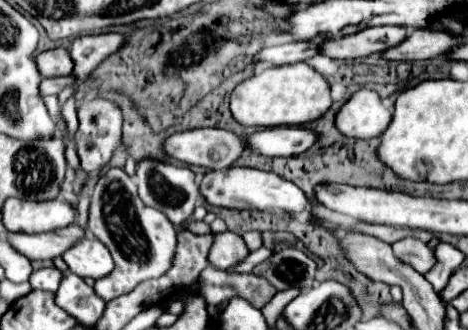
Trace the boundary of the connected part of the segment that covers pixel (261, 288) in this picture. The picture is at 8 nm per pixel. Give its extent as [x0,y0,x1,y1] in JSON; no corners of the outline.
[199,265,277,309]

